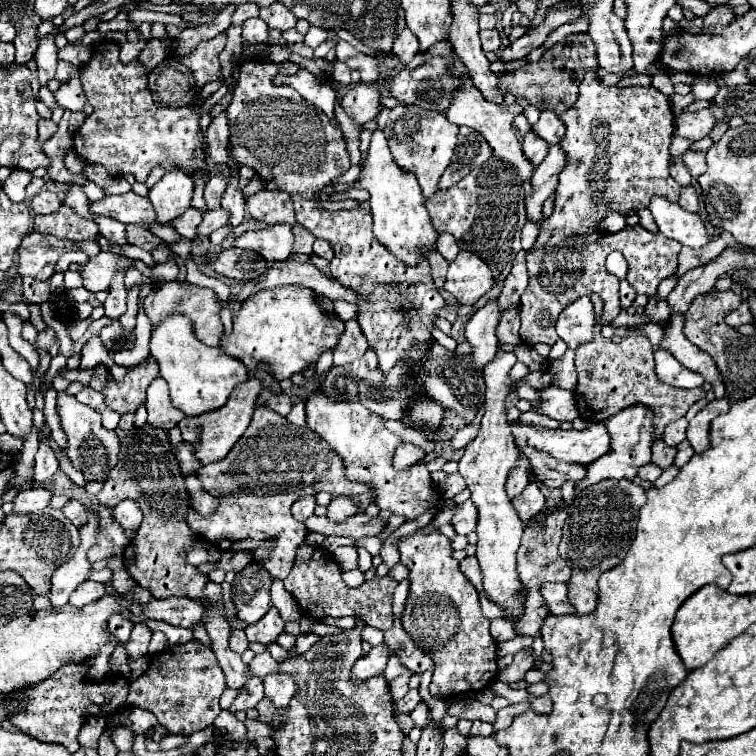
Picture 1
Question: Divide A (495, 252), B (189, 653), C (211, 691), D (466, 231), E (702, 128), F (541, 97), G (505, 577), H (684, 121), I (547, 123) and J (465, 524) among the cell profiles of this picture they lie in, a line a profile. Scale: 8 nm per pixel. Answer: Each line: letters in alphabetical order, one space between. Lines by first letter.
A D
B C
E H
F
G
I
J

